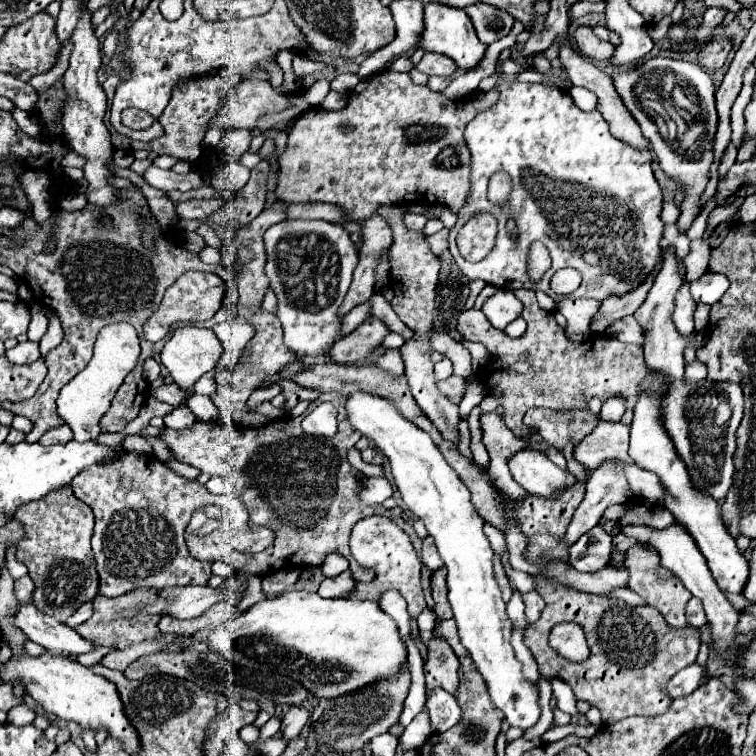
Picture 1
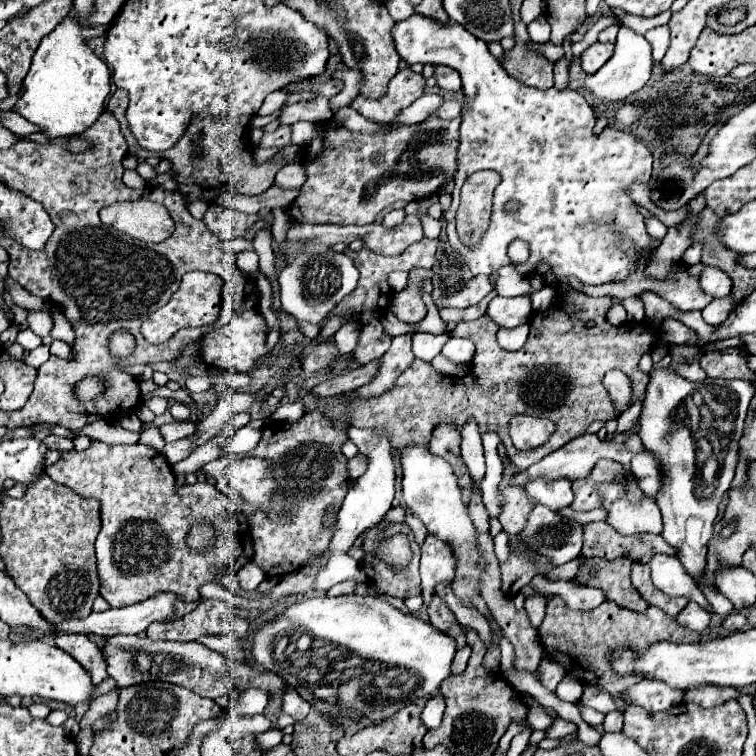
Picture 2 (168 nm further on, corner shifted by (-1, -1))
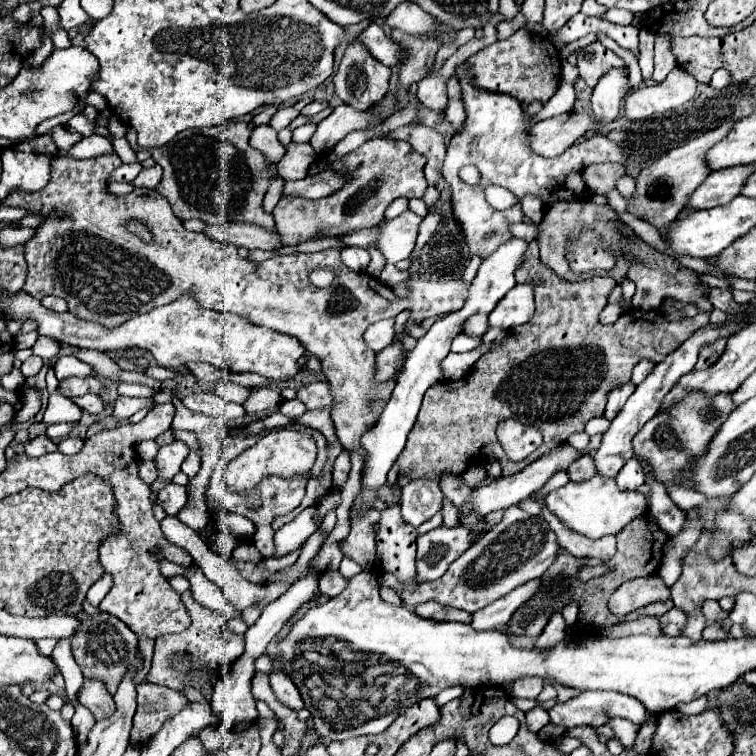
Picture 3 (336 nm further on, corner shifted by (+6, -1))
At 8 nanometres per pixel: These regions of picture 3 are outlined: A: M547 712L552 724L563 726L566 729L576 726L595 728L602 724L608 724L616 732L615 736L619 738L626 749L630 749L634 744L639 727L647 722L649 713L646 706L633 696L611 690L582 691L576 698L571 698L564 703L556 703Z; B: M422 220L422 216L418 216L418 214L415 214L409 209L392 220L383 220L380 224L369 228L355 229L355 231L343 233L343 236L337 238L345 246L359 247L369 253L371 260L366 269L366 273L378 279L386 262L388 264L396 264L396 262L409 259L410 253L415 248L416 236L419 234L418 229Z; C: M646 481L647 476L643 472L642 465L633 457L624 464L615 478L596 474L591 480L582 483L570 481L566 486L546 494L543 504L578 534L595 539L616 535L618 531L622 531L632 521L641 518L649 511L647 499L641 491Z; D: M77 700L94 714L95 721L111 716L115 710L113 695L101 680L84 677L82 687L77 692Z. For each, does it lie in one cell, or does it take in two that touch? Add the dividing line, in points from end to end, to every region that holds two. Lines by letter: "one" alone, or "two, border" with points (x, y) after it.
A: two, border (607, 723), (612, 716), (618, 716), (630, 719), (639, 726)
B: two, border (368, 251), (372, 247), (386, 261)
C: two, border (615, 478), (615, 484), (620, 489), (640, 491)
D: one

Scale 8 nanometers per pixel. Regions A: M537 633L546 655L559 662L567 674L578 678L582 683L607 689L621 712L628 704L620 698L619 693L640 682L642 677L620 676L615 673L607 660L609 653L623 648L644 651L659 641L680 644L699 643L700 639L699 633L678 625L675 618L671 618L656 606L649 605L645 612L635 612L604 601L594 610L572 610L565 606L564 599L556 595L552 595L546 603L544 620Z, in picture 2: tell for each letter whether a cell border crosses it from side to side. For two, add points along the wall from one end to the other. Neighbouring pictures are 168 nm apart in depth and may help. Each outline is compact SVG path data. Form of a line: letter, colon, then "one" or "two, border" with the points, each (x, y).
A: one

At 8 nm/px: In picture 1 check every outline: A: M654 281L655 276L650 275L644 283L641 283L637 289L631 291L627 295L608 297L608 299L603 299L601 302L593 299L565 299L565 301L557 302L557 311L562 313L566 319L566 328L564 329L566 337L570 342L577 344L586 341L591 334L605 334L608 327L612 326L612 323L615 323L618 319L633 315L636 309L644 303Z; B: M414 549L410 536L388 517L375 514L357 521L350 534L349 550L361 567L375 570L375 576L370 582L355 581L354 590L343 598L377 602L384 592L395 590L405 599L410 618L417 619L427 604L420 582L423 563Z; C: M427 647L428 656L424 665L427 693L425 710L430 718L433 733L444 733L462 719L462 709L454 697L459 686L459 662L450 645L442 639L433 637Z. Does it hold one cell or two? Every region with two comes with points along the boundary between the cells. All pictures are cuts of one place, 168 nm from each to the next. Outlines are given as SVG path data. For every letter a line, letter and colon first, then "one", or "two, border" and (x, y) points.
A: two, border (601, 302), (590, 319), (588, 330), (591, 333)
B: one
C: two, border (453, 694), (437, 687), (427, 696)

